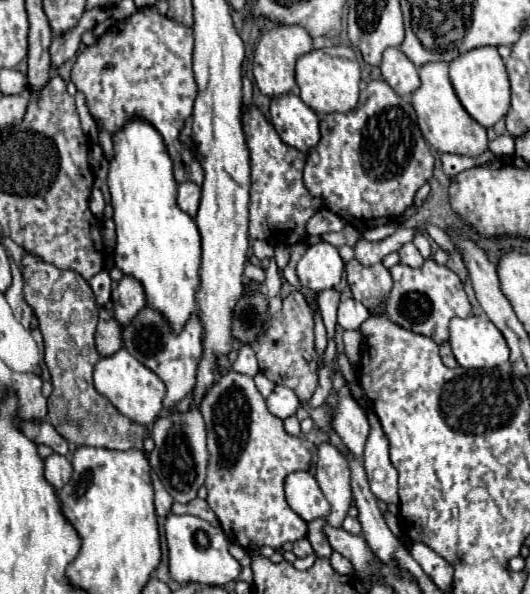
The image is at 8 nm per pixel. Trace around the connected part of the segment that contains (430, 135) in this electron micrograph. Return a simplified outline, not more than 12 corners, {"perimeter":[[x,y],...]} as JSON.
{"perimeter":[[448,64],[420,68],[412,94],[422,136],[438,152],[478,158],[486,128],[468,116]]}

